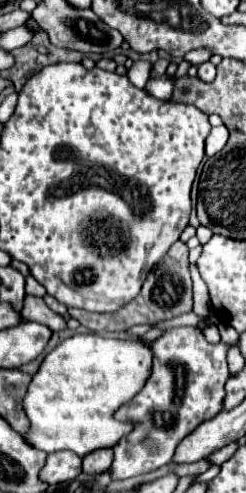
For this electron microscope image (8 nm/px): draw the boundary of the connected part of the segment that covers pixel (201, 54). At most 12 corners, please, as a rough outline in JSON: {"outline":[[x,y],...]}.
{"outline":[[194,49],[184,55],[184,61],[194,65],[210,59],[206,49]]}

